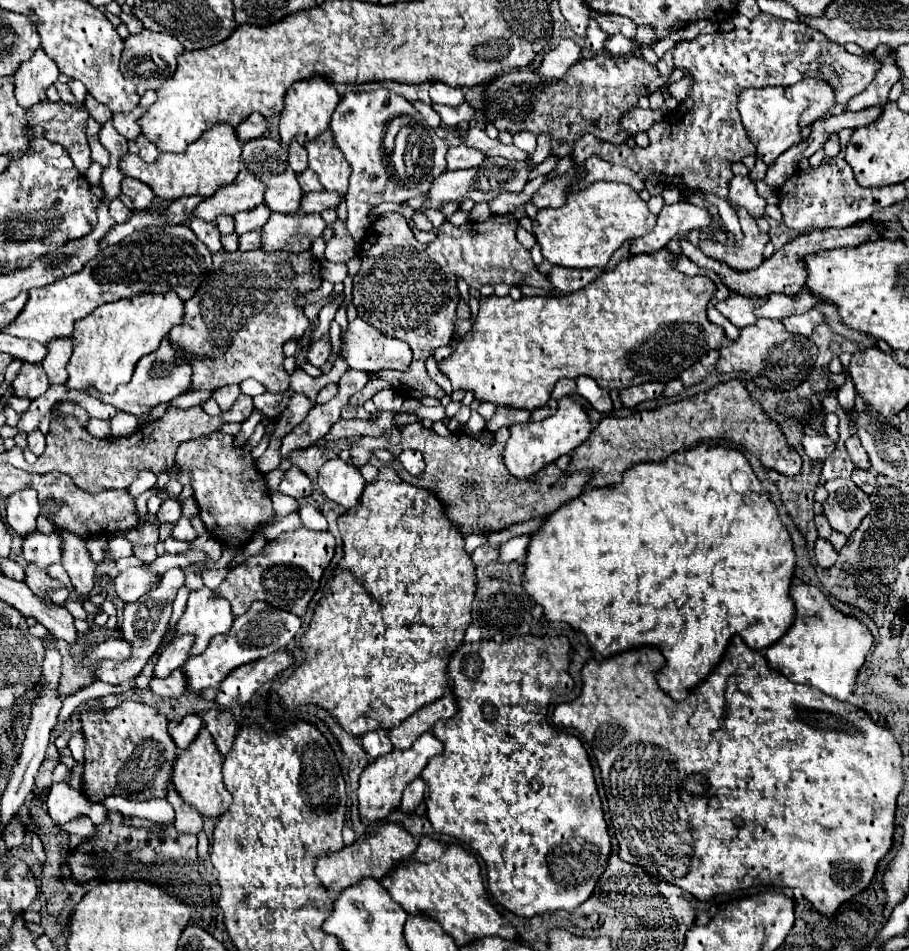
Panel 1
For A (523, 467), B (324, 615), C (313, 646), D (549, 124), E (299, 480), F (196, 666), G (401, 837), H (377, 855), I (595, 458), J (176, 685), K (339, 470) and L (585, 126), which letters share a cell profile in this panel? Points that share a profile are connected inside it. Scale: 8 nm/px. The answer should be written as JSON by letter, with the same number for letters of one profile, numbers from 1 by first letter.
{"A":1,"B":2,"C":2,"D":3,"E":4,"F":5,"G":6,"H":6,"I":7,"J":8,"K":9,"L":3}

